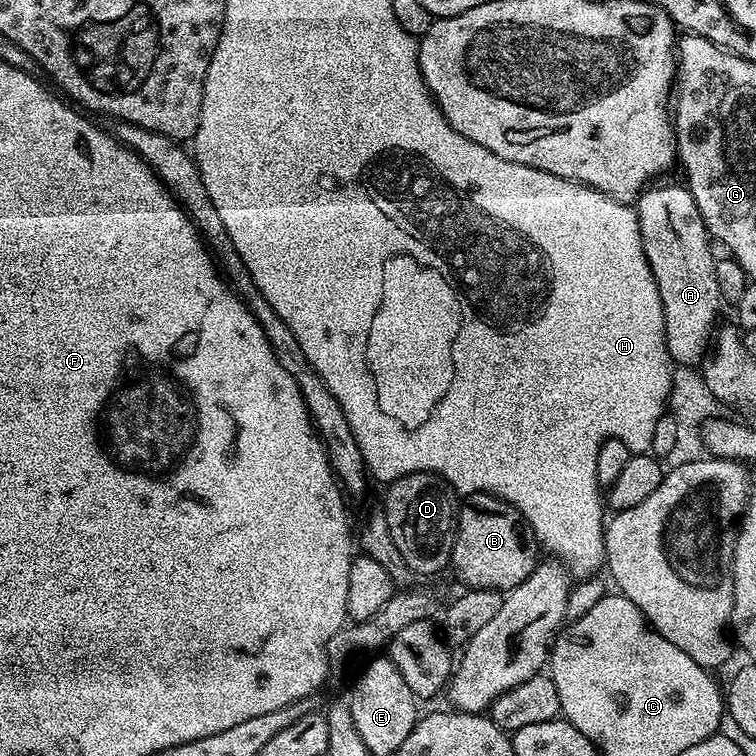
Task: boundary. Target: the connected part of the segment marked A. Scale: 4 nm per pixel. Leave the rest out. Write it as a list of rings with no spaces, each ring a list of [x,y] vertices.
[[[656,182],[645,188],[641,192],[639,200],[634,204],[638,226],[642,234],[642,250],[646,250],[646,262],[650,262],[650,270],[654,274],[654,282],[658,286],[658,294],[662,298],[666,346],[677,365],[696,366],[709,355],[714,343],[714,333],[718,328],[716,311],[722,307],[718,277],[714,275],[714,266],[718,256],[717,253],[712,253],[713,241],[709,237],[708,227],[704,224],[702,214],[690,194],[690,190],[683,183],[660,183],[664,182]]]

